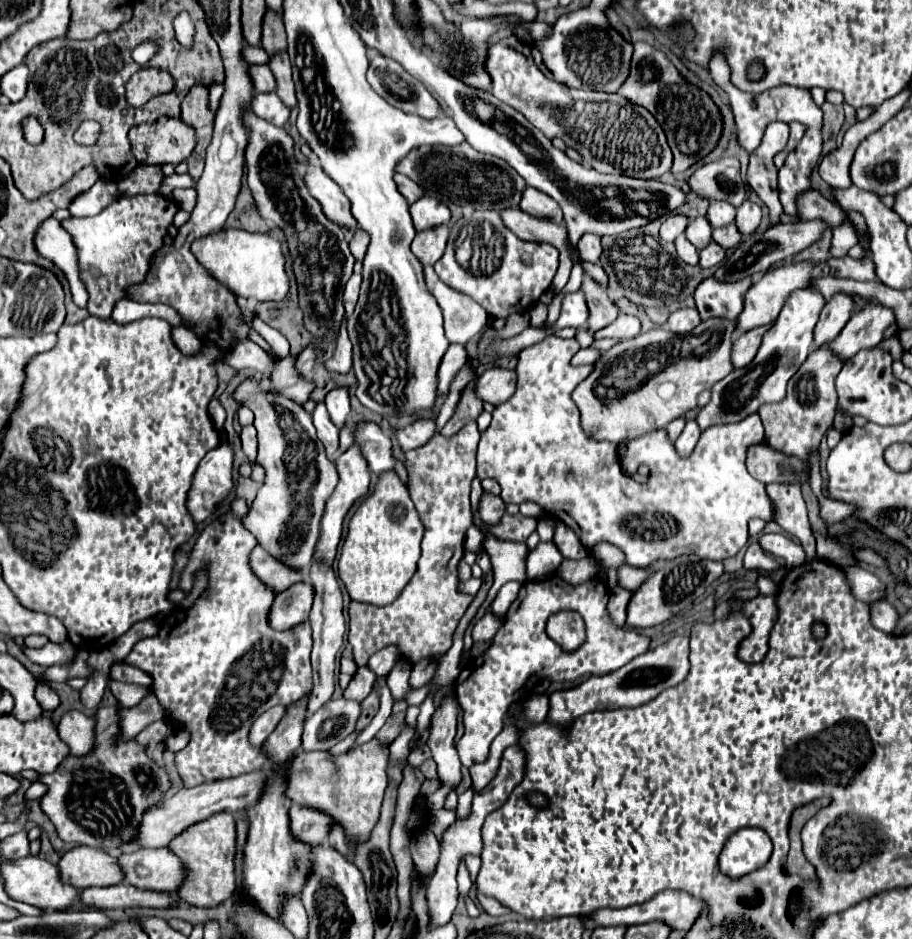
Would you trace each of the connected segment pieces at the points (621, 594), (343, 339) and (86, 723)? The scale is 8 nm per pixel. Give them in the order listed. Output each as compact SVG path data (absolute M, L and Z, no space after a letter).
M616 587L610 595L610 613L612 613L610 617L620 627L624 627L624 623L626 623L626 607L628 607L630 597L632 597L632 591L628 591L624 587Z
M344 323L344 327L340 327L340 335L336 335L336 353L326 363L326 367L330 371L338 371L338 373L348 373L352 369L352 343L348 339L346 323Z
M78 711L78 717L68 713L66 717L60 719L58 733L60 733L60 739L70 745L72 755L84 757L94 751L94 727L96 727L96 721Z

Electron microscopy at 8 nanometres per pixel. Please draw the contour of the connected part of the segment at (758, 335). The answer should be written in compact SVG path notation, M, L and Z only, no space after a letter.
M756 327L756 331L748 331L748 333L740 335L740 337L734 341L732 363L734 363L736 369L746 367L746 365L754 359L756 351L758 351L758 347L760 347L760 339L764 337L764 331L768 331L768 327Z

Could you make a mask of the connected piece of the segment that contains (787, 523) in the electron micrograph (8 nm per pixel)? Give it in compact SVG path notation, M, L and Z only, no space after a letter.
M772 483L766 485L766 493L774 503L774 521L790 535L802 539L802 547L808 559L816 559L816 541L810 531L806 505L800 493L800 485Z

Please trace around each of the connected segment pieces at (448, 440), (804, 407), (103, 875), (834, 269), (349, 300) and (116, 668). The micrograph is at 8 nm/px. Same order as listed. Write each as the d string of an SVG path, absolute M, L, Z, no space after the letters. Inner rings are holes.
M472 421L452 437L438 433L426 445L406 453L406 469L410 475L408 491L426 529L422 557L414 577L394 603L386 607L372 607L356 601L350 603L348 641L354 649L354 661L358 665L366 665L372 653L388 645L398 645L400 653L410 655L412 663L436 653L446 653L452 647L452 635L458 627L458 621L474 599L472 595L458 591L458 563L464 555L466 531L472 525L470 483L476 477L478 439L480 431L476 421Z
M830 345L814 349L796 375L788 381L788 393L780 403L766 403L760 407L758 415L766 431L766 443L786 455L796 455L808 465L808 453L818 449L822 435L832 427L836 413L836 375L844 367L842 359L836 359L830 351Z
M86 845L70 849L62 857L58 867L62 881L76 889L108 887L124 881L124 873L120 871L116 857ZM74 881L92 881L92 883L74 883Z
M866 255L864 257L850 259L850 261L832 261L830 259L828 261L830 273L834 277L850 277L850 279L858 279L858 281L878 281L878 277L874 275L872 259Z
M354 273L350 277L350 281L346 283L346 289L344 289L344 309L346 309L346 315L350 317L354 307L356 307L356 301L358 301L358 293L360 293L360 281L362 281L362 275Z
M114 661L110 667L110 677L116 681L126 681L126 683L138 683L144 687L150 687L150 676L124 661Z

